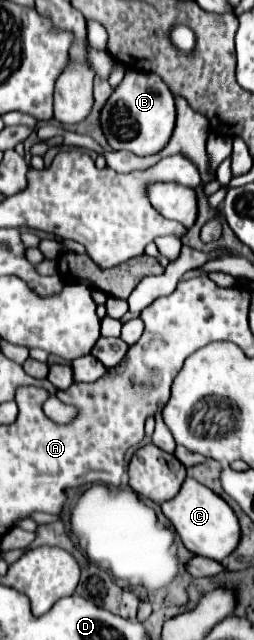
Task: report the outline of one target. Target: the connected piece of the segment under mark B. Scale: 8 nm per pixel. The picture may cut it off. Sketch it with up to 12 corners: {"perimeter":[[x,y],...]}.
{"perimeter":[[127,70],[101,112],[113,150],[157,154],[177,118],[169,86]]}

